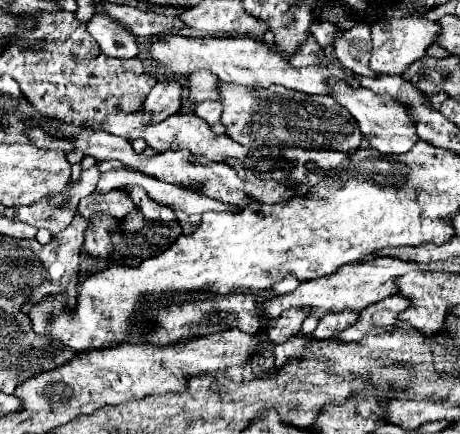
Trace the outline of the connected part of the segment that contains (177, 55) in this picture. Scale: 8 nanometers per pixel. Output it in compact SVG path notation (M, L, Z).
M169 36L151 42L151 58L167 68L171 68L179 76L187 76L197 70L211 70L219 76L221 82L233 82L241 86L253 88L269 88L271 84L281 84L289 90L303 92L303 94L321 94L327 96L331 92L329 82L339 80L349 84L351 88L359 88L361 82L341 66L325 66L315 64L307 68L295 68L289 64L287 58L273 52L261 38L253 36L239 36L239 38L183 38L183 36Z

